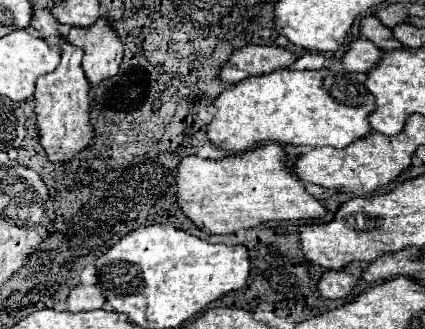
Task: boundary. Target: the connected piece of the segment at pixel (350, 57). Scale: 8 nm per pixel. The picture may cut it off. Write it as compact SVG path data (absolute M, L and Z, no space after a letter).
M354 39L348 45L348 51L340 57L340 63L344 65L346 71L356 71L356 73L366 73L370 71L376 61L380 59L382 51L368 39Z

